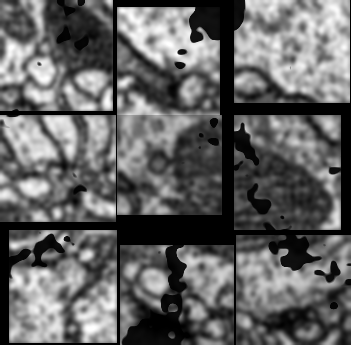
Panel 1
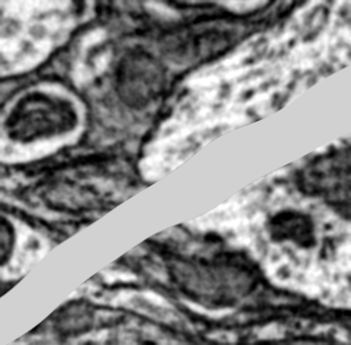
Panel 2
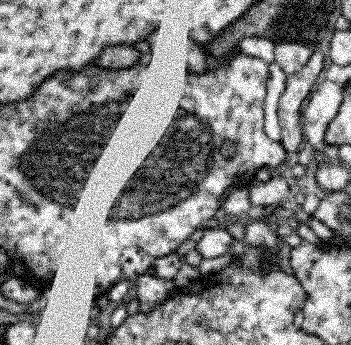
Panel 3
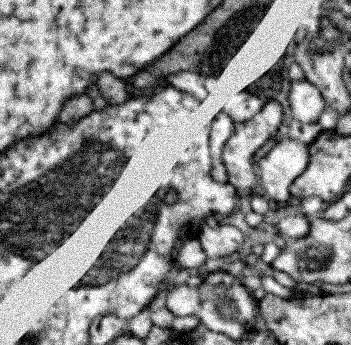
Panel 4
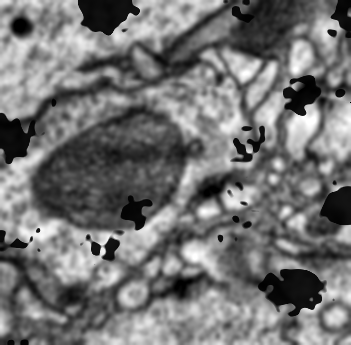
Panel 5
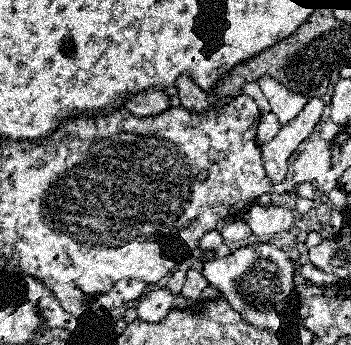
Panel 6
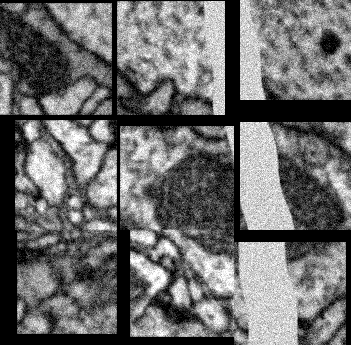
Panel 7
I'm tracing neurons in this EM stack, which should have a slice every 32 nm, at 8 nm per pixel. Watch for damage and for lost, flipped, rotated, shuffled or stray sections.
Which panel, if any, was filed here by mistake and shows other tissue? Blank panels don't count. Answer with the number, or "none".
2

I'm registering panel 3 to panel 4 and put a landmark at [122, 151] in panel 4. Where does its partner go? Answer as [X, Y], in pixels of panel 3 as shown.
[207, 120]

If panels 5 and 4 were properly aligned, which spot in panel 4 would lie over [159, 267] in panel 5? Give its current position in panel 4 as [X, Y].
[151, 320]

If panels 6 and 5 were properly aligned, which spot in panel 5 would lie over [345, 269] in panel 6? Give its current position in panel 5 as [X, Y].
[322, 237]

